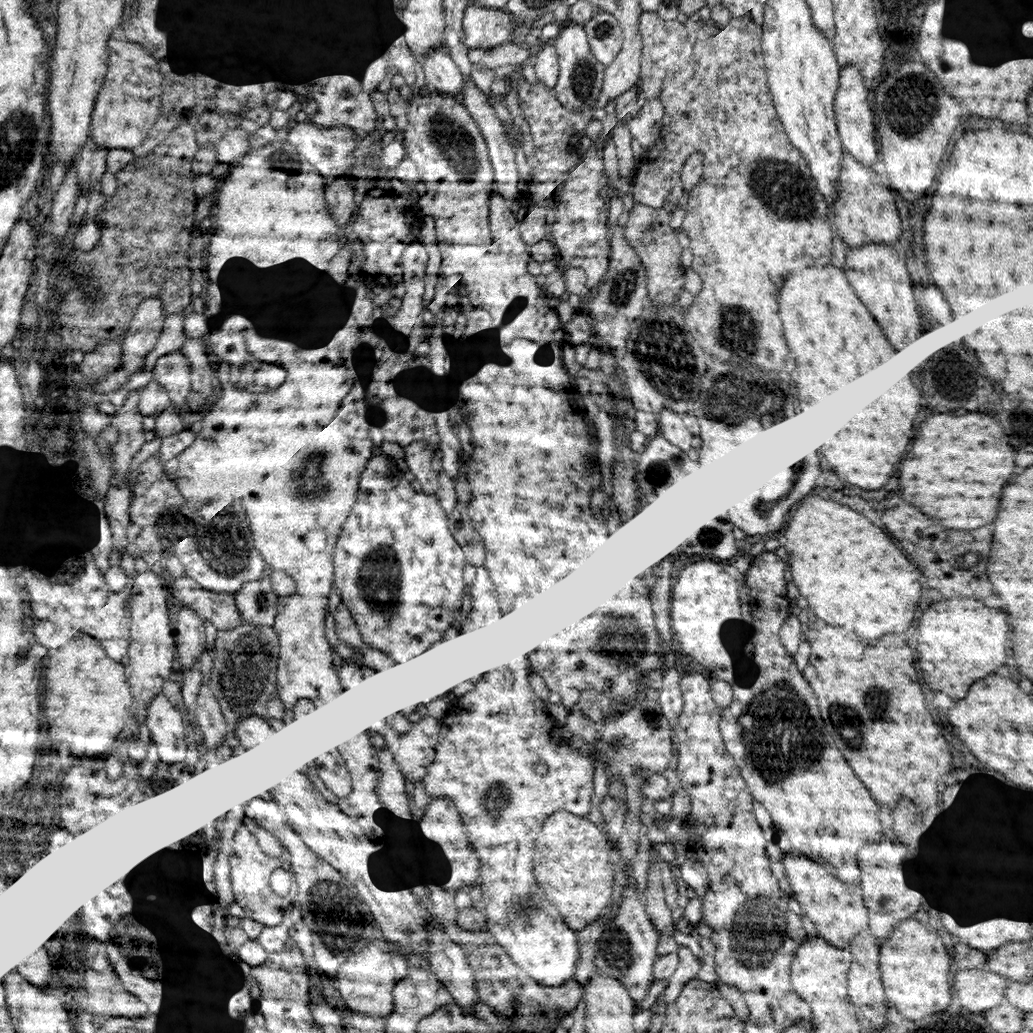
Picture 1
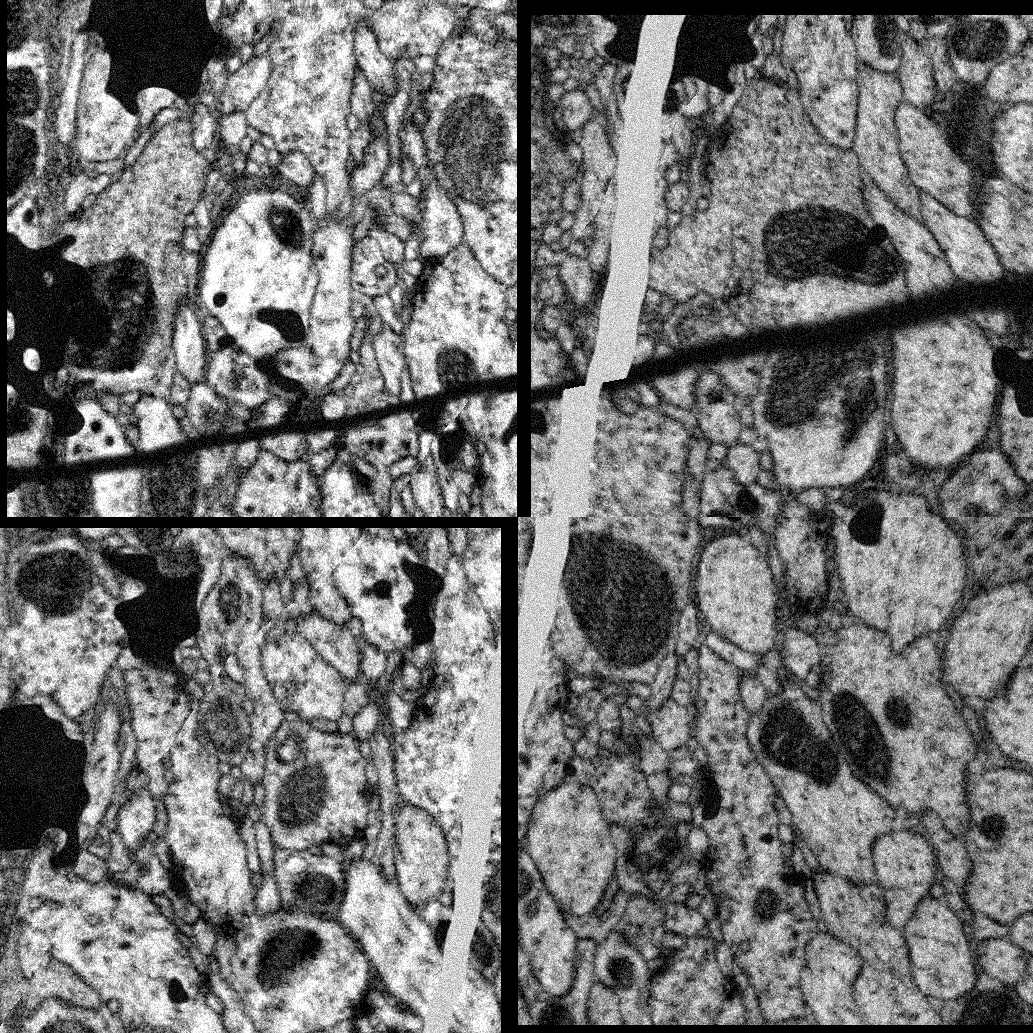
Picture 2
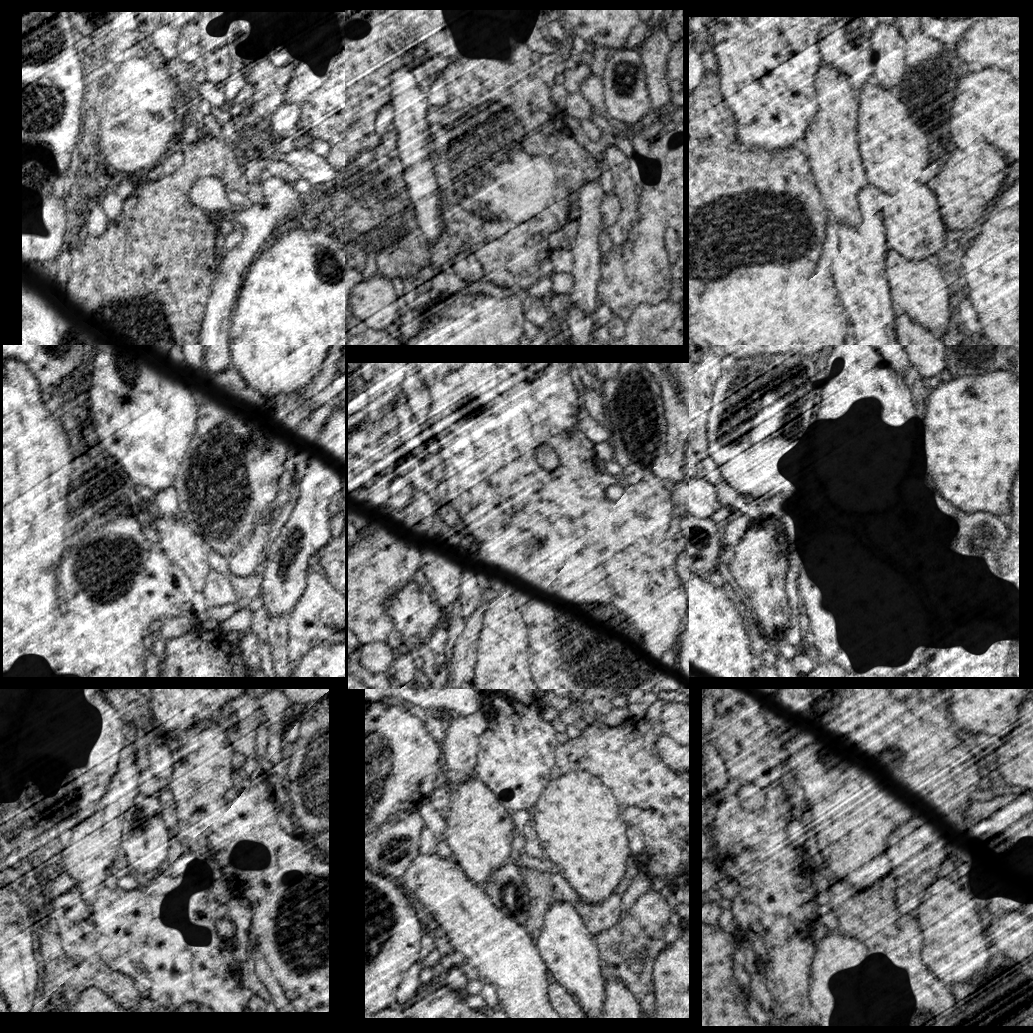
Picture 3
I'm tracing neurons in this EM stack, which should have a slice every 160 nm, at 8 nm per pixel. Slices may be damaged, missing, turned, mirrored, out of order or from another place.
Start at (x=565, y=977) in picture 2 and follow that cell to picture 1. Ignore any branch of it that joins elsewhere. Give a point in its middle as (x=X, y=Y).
(x=503, y=760)

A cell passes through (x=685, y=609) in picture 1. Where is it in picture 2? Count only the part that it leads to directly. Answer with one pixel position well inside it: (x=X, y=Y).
(x=736, y=591)

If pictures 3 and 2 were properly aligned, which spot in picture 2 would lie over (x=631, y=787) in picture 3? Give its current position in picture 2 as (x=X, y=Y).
(x=628, y=800)

